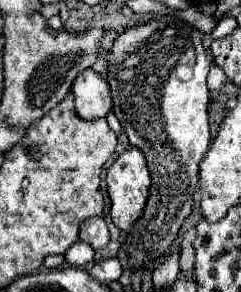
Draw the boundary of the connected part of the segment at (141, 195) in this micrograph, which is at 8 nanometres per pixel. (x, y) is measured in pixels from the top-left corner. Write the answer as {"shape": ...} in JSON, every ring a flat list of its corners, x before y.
{"shape":[[131,147,125,153,121,153,115,159,115,163,109,167,105,181,107,181,109,199,111,199,111,219,121,231,127,233,131,229,131,225,139,219,143,205,147,201,147,195,149,195,149,185,151,185,151,177,149,177,147,165,145,165,143,151,137,147]]}

